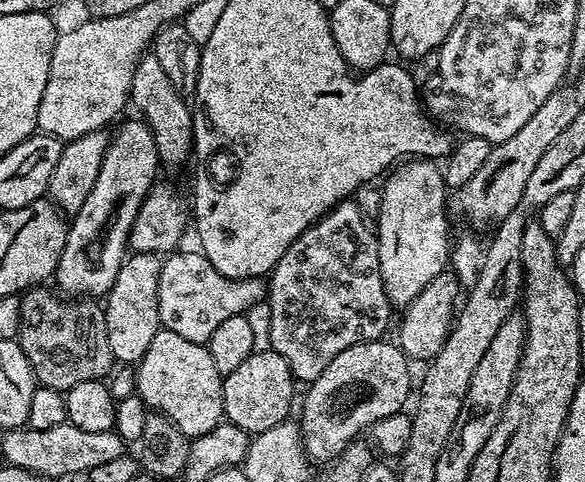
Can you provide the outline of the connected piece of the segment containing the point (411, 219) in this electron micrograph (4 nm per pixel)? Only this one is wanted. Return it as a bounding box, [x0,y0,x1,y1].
[377,158,449,310]

